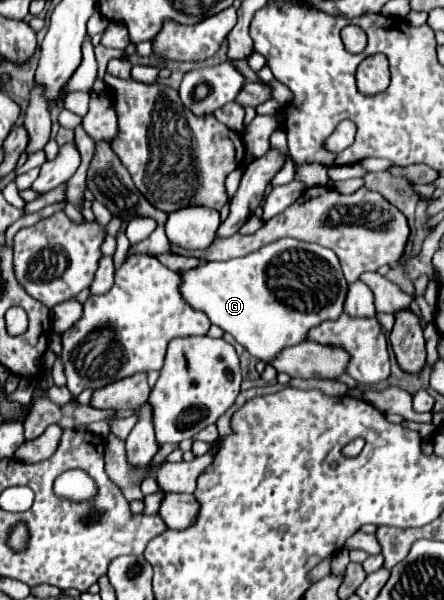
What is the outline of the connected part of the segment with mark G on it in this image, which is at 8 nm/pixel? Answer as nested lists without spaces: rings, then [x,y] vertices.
[[[289,237],[251,255],[203,263],[179,275],[183,301],[205,313],[213,325],[231,333],[237,343],[265,363],[283,347],[305,341],[305,333],[313,325],[337,319],[347,295],[347,281],[331,249]]]

